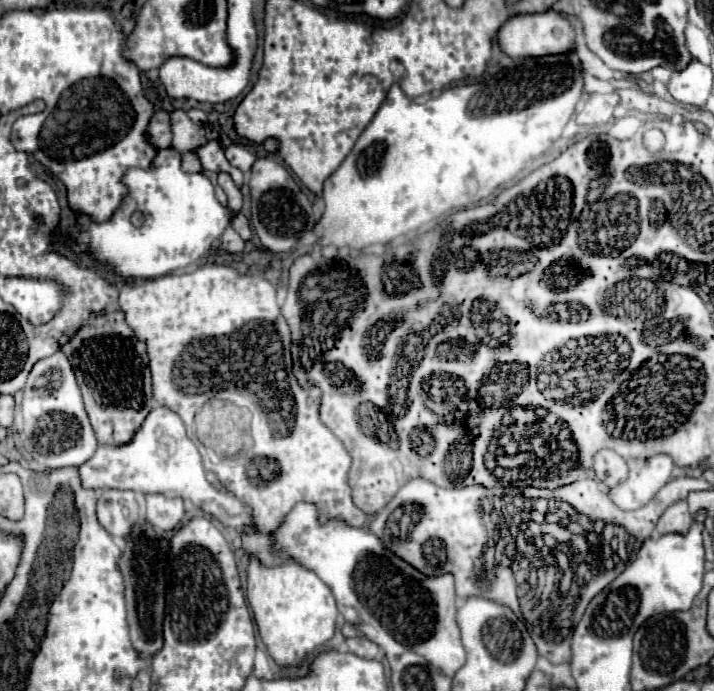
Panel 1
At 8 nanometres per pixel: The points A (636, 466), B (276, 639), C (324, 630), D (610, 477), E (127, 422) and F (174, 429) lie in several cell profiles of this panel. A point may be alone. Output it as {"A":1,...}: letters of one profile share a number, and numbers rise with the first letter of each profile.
{"A":1,"B":2,"C":2,"D":3,"E":4,"F":5}

